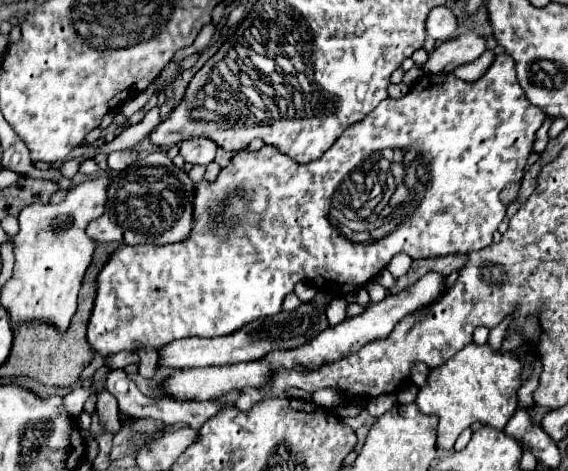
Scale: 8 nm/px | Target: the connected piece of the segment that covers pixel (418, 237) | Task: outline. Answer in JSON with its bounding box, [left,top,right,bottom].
[87,53,545,357]

